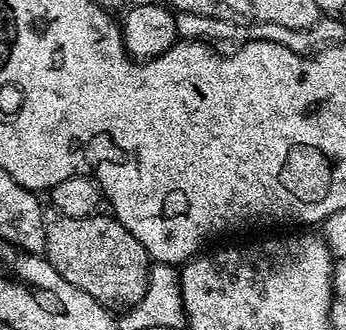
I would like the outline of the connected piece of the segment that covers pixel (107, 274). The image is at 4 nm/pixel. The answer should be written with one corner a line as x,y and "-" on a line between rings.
93,214
86,218
66,218
53,215
46,224
46,259
78,290
90,294
104,308
120,314
132,308
148,289
148,269
150,257
148,252
111,215

